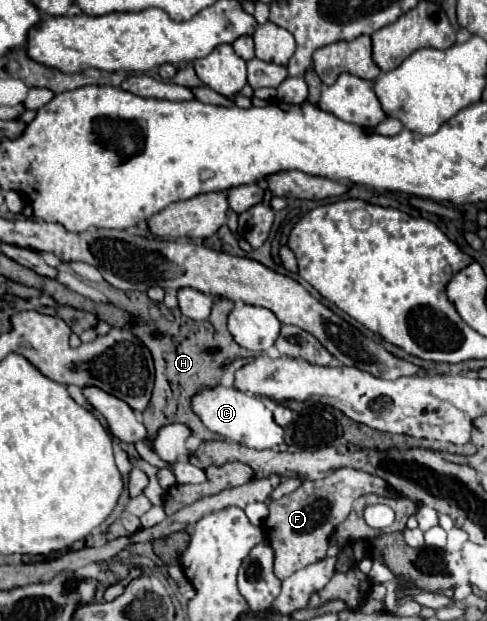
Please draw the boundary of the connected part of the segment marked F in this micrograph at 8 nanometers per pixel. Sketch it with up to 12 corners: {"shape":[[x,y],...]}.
{"shape":[[338,469],[270,503],[266,539],[286,579],[326,557],[328,537],[382,477]]}

